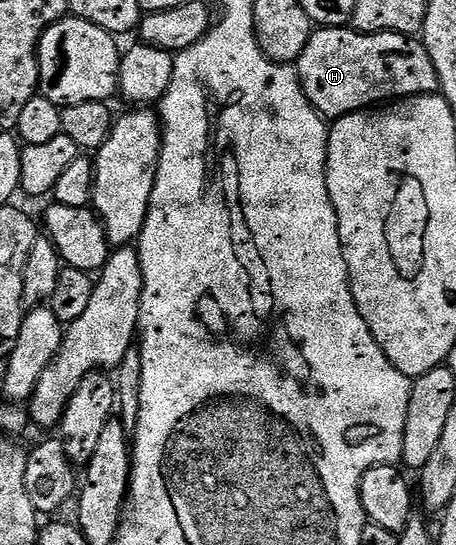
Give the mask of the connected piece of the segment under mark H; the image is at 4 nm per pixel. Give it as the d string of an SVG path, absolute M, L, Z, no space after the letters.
M351 26L316 27L297 62L297 71L305 98L309 98L311 105L328 122L337 121L354 112L371 110L388 102L439 92L439 79L437 70L433 70L433 58L429 58L425 46L418 39L403 36L400 32L356 32Z

